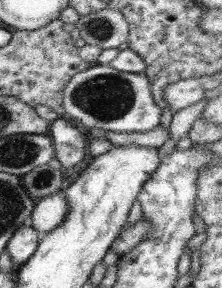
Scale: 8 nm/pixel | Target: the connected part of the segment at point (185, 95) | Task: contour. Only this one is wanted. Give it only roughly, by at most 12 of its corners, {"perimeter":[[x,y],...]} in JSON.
{"perimeter":[[179,79],[163,88],[174,112],[205,99],[200,79]]}

